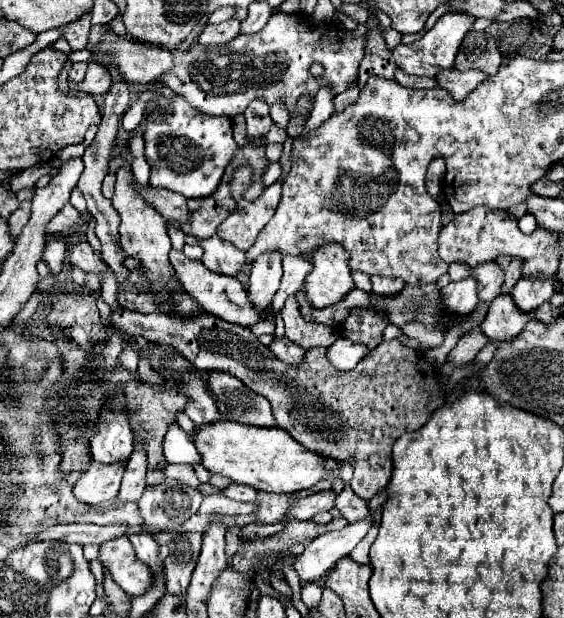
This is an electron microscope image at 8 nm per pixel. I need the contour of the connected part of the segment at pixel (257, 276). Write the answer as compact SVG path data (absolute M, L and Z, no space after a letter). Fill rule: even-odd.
M271 250L263 252L253 264L251 264L251 276L249 276L249 298L257 308L263 308L265 304L271 304L273 294L279 288L283 268L281 268L281 252Z

